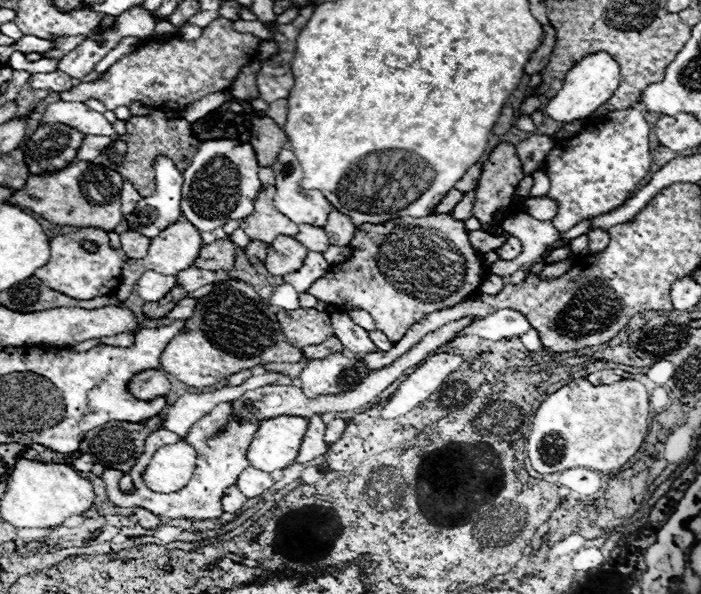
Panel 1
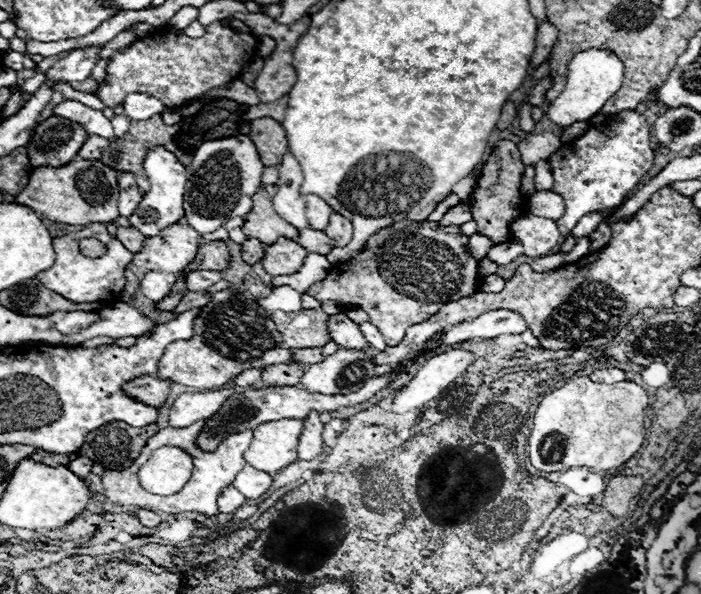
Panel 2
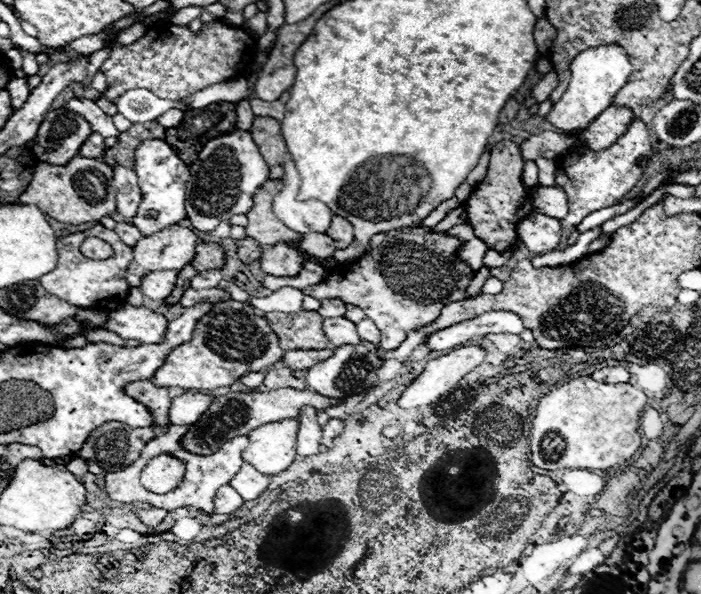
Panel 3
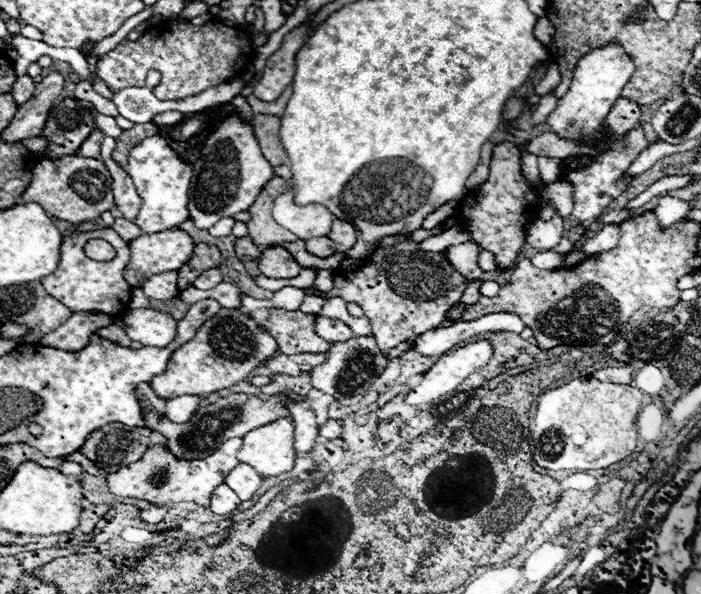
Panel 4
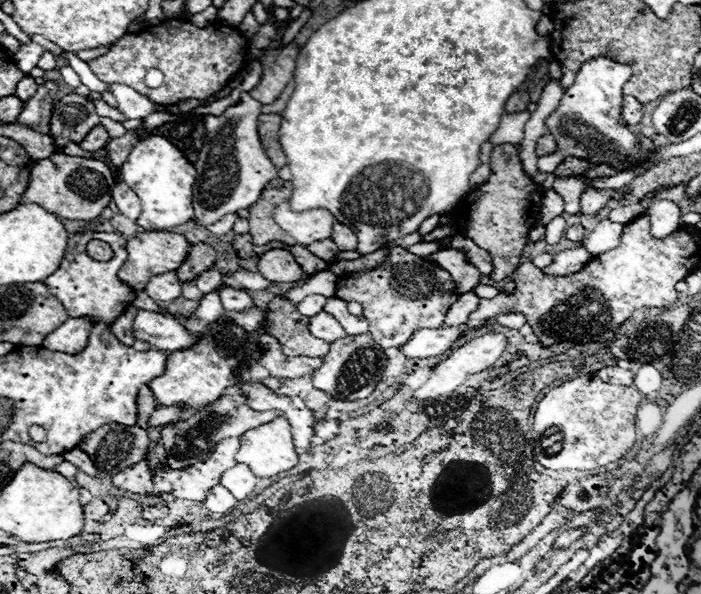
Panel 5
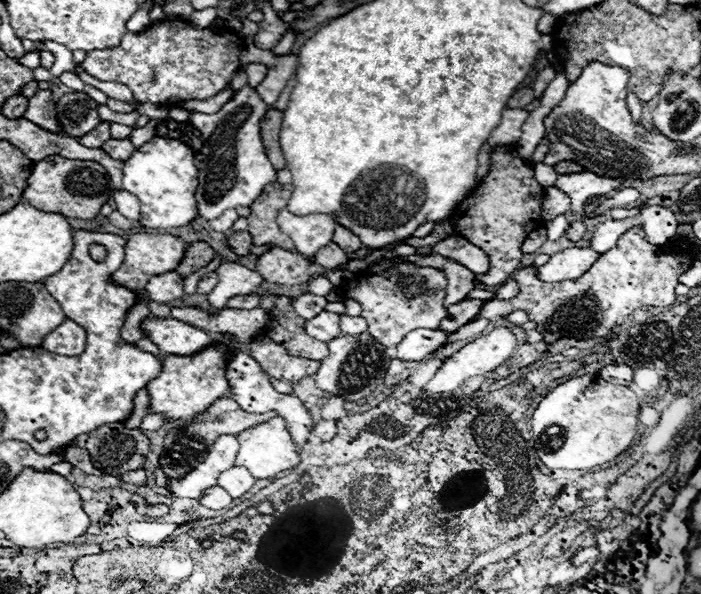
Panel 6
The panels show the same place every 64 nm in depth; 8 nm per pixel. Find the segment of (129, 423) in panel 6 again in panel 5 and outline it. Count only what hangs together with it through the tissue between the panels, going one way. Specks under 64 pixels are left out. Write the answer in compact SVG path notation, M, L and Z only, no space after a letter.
M148 386L140 388L138 398L136 398L136 404L138 404L138 420L136 420L136 426L146 428L148 416L156 410L156 402L154 402L154 396L152 396L152 392L150 392Z

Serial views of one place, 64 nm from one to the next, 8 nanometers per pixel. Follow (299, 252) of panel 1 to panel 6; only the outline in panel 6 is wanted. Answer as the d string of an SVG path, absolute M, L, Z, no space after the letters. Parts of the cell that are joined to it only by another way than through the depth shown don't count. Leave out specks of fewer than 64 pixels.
M272 248L262 254L256 262L256 270L266 282L286 286L306 284L316 274L324 272L324 268L320 268L320 264L316 264L314 260L280 248Z

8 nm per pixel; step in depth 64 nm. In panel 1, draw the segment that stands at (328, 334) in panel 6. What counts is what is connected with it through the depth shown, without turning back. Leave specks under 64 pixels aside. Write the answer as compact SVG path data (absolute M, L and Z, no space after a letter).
M332 312L330 324L332 324L332 330L334 330L336 338L340 340L340 344L346 350L350 350L354 354L376 352L376 346L368 338L368 332L364 328L360 328L358 324L354 324L346 312Z

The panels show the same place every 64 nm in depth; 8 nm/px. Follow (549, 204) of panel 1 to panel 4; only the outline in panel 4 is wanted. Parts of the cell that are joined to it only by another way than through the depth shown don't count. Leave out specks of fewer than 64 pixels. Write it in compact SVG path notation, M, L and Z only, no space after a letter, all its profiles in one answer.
M558 178L556 182L546 186L546 190L540 194L540 202L542 204L544 202L556 204L558 216L564 218L564 216L570 216L572 210L574 210L574 198L572 198L572 194L574 194L572 182L564 180L564 178Z

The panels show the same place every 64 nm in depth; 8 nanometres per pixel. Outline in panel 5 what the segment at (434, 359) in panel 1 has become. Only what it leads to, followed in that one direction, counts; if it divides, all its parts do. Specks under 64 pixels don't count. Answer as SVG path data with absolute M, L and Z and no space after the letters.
M488 332L488 334L480 336L480 338L474 338L474 340L468 342L466 346L454 350L444 362L440 362L440 364L434 368L430 380L428 380L422 388L418 388L418 390L414 392L414 396L420 398L420 400L438 398L438 396L450 396L458 386L464 384L464 380L466 380L468 376L492 368L492 366L496 364L496 360L502 356L502 352L506 350L506 344L508 344L508 338L506 338L504 334L500 334L500 332Z

